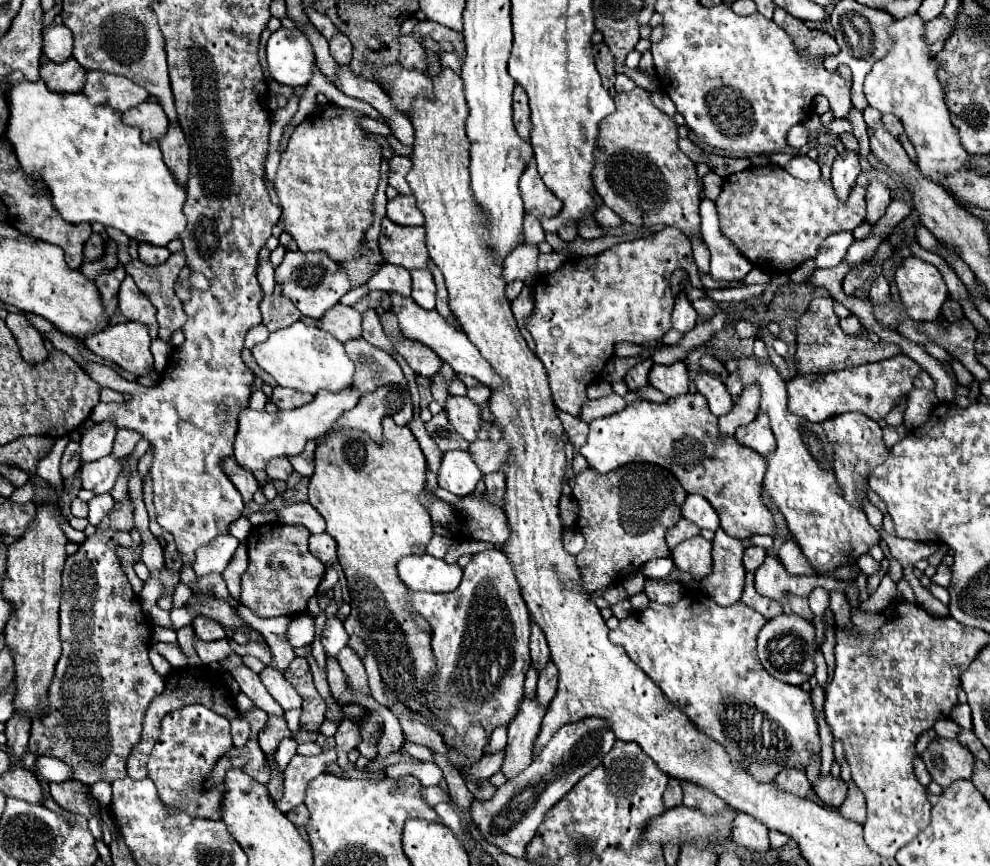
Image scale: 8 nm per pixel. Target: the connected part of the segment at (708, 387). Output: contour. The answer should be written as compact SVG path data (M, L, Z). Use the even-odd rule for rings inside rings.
M698 374L696 386L698 386L698 392L706 396L714 416L724 416L732 410L732 404L734 404L732 396L728 394L726 386L720 380L716 380L710 374Z

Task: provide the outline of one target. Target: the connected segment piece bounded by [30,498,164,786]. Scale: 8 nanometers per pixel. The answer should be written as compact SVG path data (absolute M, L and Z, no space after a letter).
M130 498L122 500L122 502L116 502L114 508L106 514L106 518L96 526L96 532L92 536L88 536L76 554L68 556L66 564L64 564L64 572L62 572L62 604L60 604L60 640L62 640L62 656L56 664L56 674L54 674L54 680L50 684L50 690L48 690L48 698L50 698L50 706L48 710L44 712L44 716L36 718L32 722L32 734L30 734L30 752L36 754L36 756L54 756L62 762L66 762L70 768L72 768L72 778L82 782L82 784L94 784L98 780L104 780L104 782L114 782L118 778L126 778L126 760L128 760L128 754L132 750L134 744L138 744L140 740L140 734L142 734L142 720L146 716L146 710L150 706L150 702L160 696L164 692L164 678L152 668L150 660L148 660L148 646L150 646L150 622L146 620L142 608L140 608L140 598L132 592L130 588L130 582L126 578L126 574L122 572L120 568L120 560L118 560L118 536L116 532L128 532L134 528L134 504Z

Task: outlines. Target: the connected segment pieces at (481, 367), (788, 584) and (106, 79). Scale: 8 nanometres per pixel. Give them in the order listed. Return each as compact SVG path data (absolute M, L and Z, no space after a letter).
M392 292L390 296L392 296L392 312L396 314L400 330L402 330L402 334L406 338L416 340L416 342L428 346L430 350L434 350L444 362L448 362L452 366L452 370L456 374L468 374L468 376L480 380L488 388L496 388L500 384L500 378L496 376L492 366L480 356L478 348L474 344L470 344L468 336L462 330L456 330L454 326L446 324L446 320L436 310L420 308L412 298L404 298L404 296L396 294L396 292Z
M766 556L764 564L754 572L754 584L758 594L772 598L772 600L782 600L786 592L792 592L796 596L808 596L816 586L822 586L824 590L840 590L846 592L848 584L844 580L836 580L830 576L794 576L788 574L786 568L782 566L778 556Z
M90 70L86 74L86 86L82 92L90 102L112 106L120 112L126 112L148 98L148 92L132 80L116 74L104 74L100 70Z

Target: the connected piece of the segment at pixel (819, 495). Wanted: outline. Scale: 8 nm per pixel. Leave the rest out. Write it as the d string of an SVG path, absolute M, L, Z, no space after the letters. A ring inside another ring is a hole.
M740 356L740 378L744 386L760 384L762 400L760 410L770 416L772 430L776 434L778 448L766 458L766 478L762 488L768 492L770 500L784 514L790 534L796 538L804 558L818 574L834 572L840 566L856 562L862 554L880 542L880 534L868 524L866 514L850 506L840 496L840 486L832 470L832 446L820 424L812 424L800 416L794 416L786 408L786 382L778 376L776 368L762 364L756 358Z

